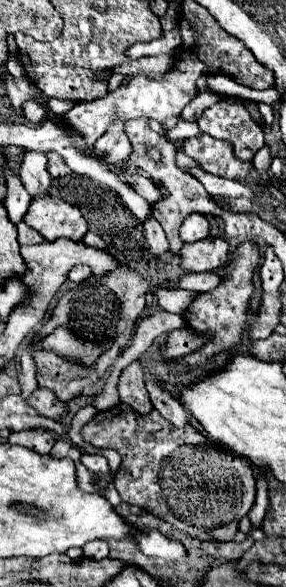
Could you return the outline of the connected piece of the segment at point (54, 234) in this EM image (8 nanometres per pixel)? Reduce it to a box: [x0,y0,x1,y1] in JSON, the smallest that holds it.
[24,195,88,241]

